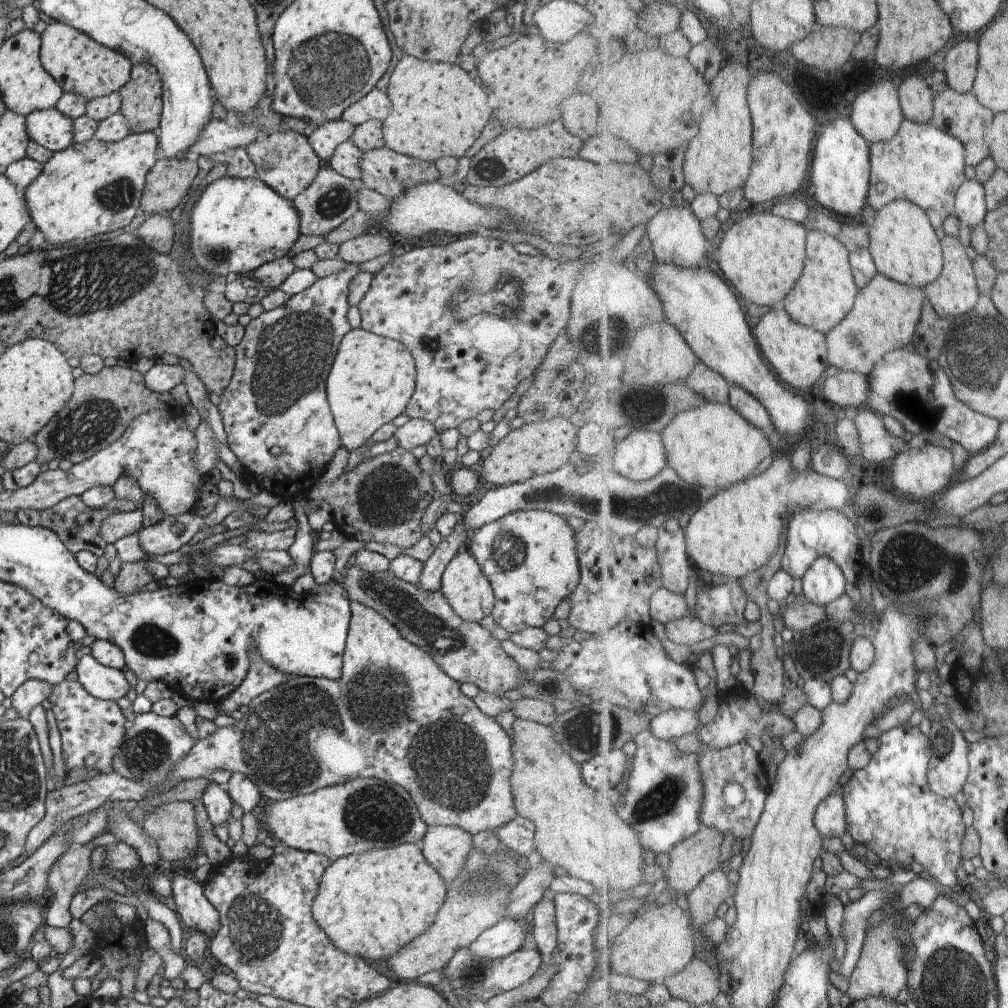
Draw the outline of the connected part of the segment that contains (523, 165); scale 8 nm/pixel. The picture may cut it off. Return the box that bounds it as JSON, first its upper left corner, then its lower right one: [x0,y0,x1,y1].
[465,120,582,187]

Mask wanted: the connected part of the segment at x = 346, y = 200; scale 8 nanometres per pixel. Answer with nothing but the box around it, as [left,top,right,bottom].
[294,166,360,236]

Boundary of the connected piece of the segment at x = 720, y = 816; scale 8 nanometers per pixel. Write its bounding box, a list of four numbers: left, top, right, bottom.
[701,740,774,839]

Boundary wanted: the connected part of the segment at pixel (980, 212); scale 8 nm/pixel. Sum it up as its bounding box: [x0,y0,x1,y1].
[957,178,989,227]

